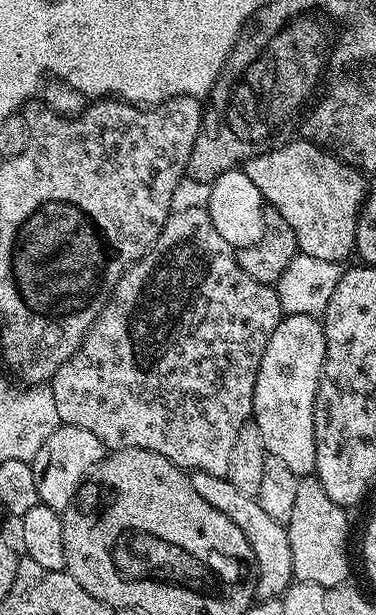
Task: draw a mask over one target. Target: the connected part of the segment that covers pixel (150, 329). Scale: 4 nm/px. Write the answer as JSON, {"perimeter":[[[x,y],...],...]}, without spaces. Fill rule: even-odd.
{"perimeter":[[[207,208],[173,212],[162,226],[162,234],[158,234],[154,246],[137,264],[131,264],[121,274],[102,314],[98,314],[94,326],[90,326],[86,338],[80,343],[80,349],[69,360],[62,362],[62,366],[58,366],[58,370],[52,375],[50,387],[58,408],[60,423],[82,426],[82,430],[90,430],[90,434],[94,434],[94,438],[98,438],[98,442],[102,442],[108,450],[118,448],[154,450],[154,454],[162,454],[162,458],[174,462],[179,468],[227,476],[234,442],[244,425],[252,420],[254,382],[258,378],[262,354],[266,354],[266,342],[270,342],[270,334],[274,334],[282,318],[275,287],[271,284],[254,282],[254,278],[250,278],[250,274],[246,274],[242,266],[238,266],[236,254],[237,249],[232,248],[231,244],[218,234]]]}

